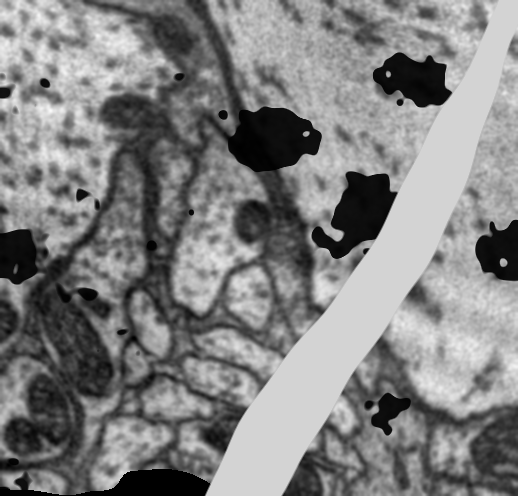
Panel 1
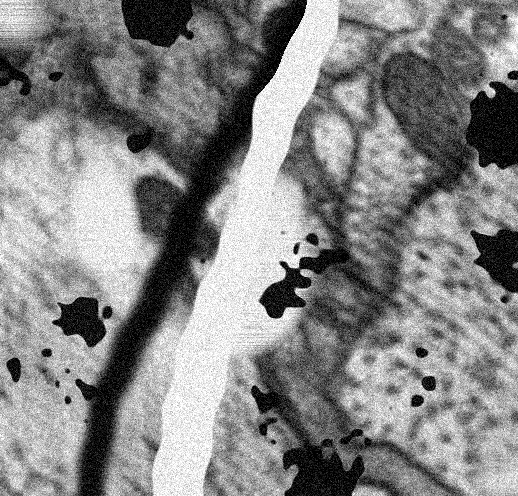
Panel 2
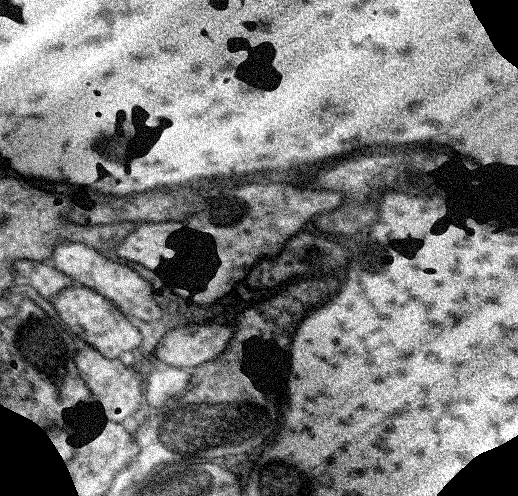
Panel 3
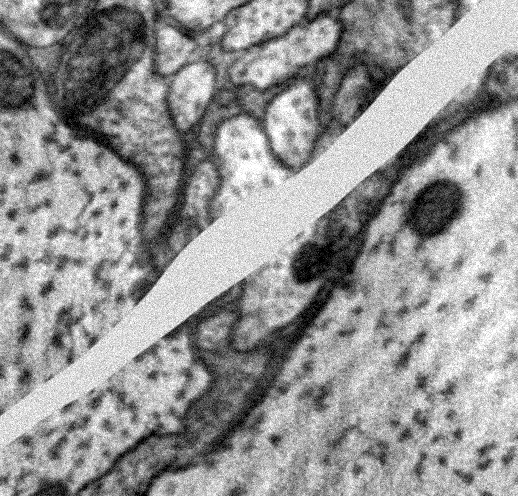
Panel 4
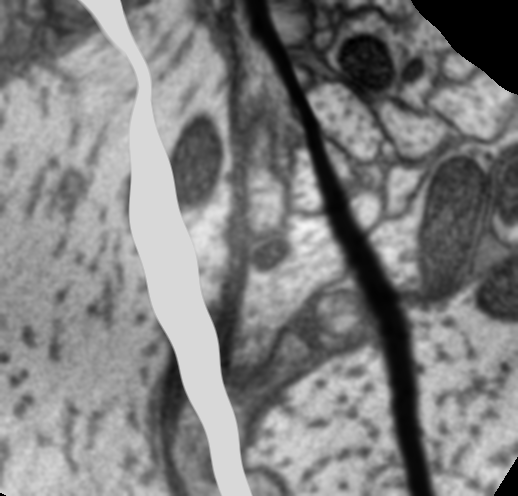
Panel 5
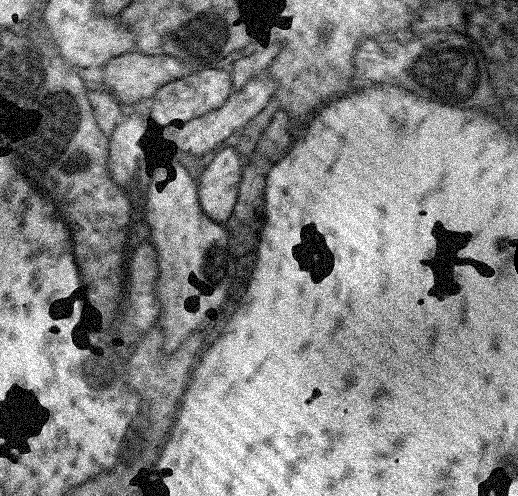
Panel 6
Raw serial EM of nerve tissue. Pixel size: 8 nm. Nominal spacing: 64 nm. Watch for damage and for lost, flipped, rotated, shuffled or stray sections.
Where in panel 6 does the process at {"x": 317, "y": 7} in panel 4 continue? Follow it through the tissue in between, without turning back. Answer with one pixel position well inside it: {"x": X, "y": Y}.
{"x": 243, "y": 68}

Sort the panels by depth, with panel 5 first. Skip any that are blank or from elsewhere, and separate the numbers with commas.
5, 2, 4, 3, 1, 6

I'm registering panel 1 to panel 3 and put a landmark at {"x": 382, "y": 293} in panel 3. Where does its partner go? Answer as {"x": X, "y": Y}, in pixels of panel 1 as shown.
{"x": 80, "y": 123}

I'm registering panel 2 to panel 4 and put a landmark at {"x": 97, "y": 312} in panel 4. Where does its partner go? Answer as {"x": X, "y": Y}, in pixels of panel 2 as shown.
{"x": 444, "y": 357}

